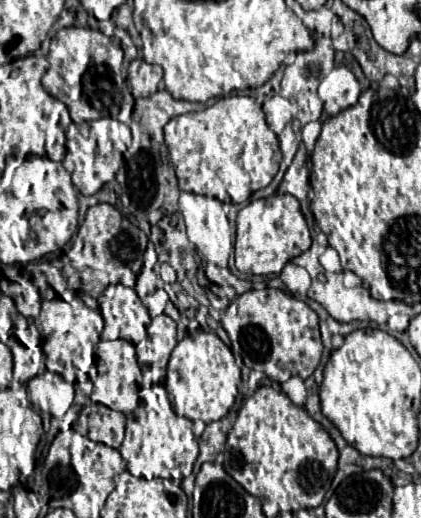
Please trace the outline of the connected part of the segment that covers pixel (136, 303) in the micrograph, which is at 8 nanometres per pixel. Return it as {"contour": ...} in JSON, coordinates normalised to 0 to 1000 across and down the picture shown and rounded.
{"contour":[[[268,548],[235,571],[235,598],[249,618],[249,637],[240,641],[245,656],[316,656],[325,653],[325,637],[311,633],[335,633],[340,641],[359,622],[359,610],[321,560],[292,548]]]}

